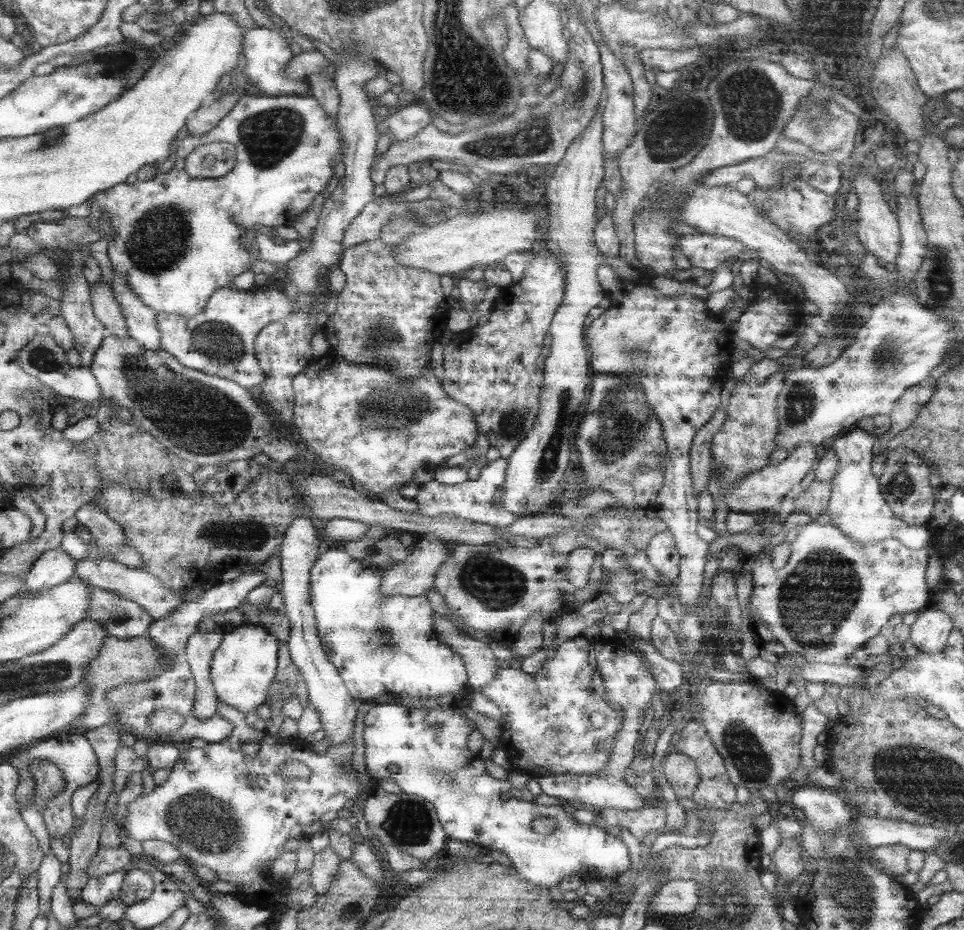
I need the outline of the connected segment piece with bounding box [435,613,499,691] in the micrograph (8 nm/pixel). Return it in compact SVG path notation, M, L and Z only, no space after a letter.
M440 613L435 614L435 627L438 628L440 640L464 657L469 672L469 684L476 691L480 691L493 679L499 667L498 660L488 644L470 637L456 623Z

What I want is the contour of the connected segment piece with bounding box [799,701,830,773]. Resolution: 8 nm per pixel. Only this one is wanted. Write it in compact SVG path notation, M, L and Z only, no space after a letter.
M811 702L799 715L801 720L801 768L808 773L815 772L820 766L814 759L814 748L818 744L817 736L824 731L830 718L818 711Z

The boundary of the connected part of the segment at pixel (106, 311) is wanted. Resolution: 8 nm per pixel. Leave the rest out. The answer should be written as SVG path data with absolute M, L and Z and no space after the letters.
M102 278L93 290L93 304L95 307L95 314L110 330L112 336L120 336L130 338L130 331L128 331L127 317L124 316L121 303L117 300L117 294L112 290L112 285Z

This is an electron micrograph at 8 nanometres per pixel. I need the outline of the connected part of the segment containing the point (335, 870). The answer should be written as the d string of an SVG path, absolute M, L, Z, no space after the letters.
M331 845L316 855L315 865L310 873L310 883L318 895L326 895L332 889L332 884L336 881L341 869L342 861L344 861L343 858L338 856Z

